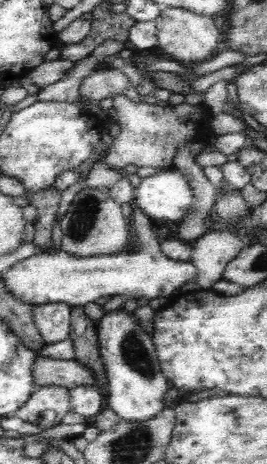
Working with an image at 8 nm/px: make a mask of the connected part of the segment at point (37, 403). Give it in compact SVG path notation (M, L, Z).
M57 384L35 387L30 398L16 410L18 418L48 429L62 423L64 414L70 411L70 389Z

